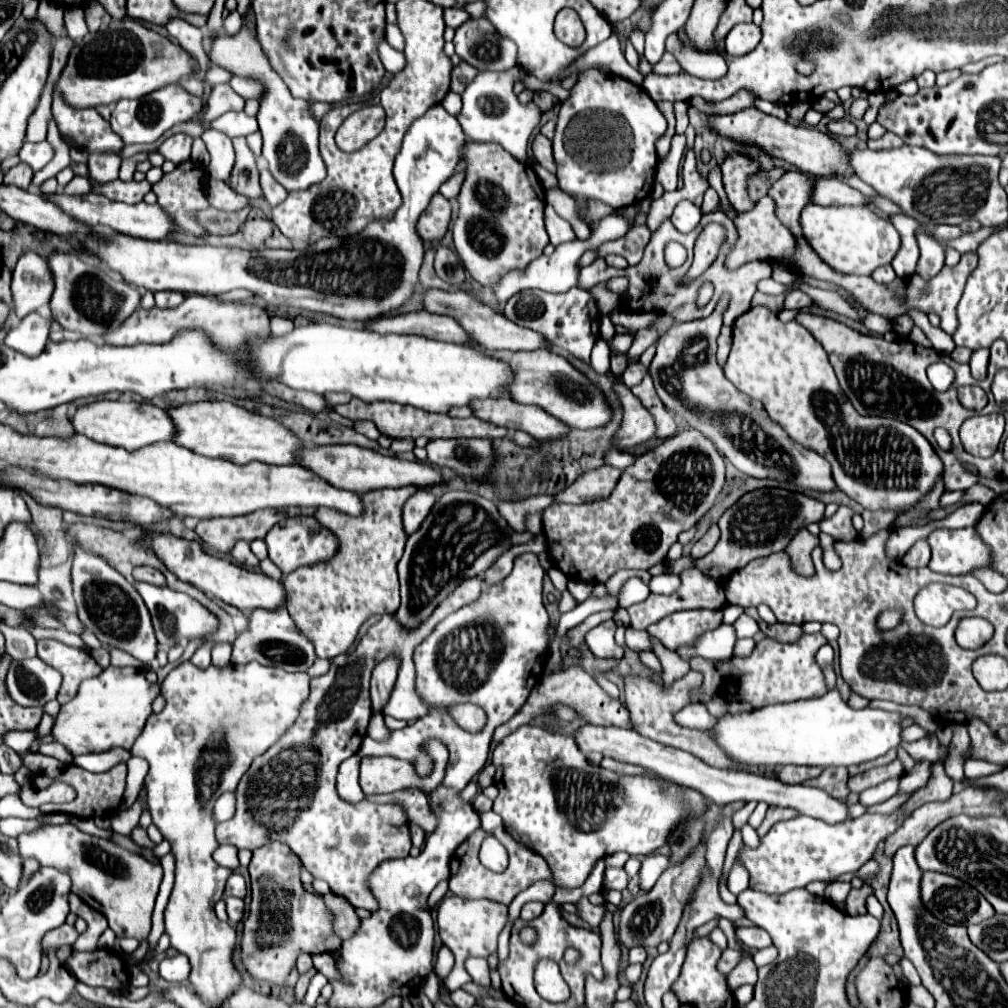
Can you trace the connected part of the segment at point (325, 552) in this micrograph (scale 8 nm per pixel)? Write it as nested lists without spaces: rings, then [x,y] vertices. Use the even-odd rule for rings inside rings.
[[[286,517],[268,531],[264,539],[268,545],[268,557],[280,567],[284,575],[296,571],[302,565],[324,563],[340,549],[336,535],[332,535],[332,531],[326,531],[326,527],[318,527],[316,523],[318,521],[314,517]]]

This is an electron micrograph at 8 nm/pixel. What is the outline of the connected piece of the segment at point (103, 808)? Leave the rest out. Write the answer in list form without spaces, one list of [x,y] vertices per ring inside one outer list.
[[[120,763],[106,773],[90,773],[80,767],[66,767],[56,779],[50,779],[48,775],[36,775],[34,787],[46,789],[54,781],[62,781],[62,783],[68,783],[70,787],[74,787],[76,799],[72,803],[64,803],[64,805],[46,803],[40,807],[44,813],[66,813],[66,815],[76,815],[76,817],[102,817],[104,813],[114,815],[122,803],[122,795],[124,795],[124,787],[126,787],[126,765]]]

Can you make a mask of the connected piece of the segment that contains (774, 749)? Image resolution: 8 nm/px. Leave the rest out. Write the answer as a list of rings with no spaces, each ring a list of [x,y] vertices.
[[[838,691],[818,699],[800,699],[796,703],[776,703],[742,713],[724,713],[714,727],[706,731],[730,759],[748,765],[814,765],[848,767],[876,759],[900,745],[900,715],[878,709],[850,709]]]

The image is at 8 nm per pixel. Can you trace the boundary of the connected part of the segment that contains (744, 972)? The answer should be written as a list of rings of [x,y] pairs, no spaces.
[[[742,957],[740,963],[732,969],[732,973],[726,977],[728,979],[728,987],[732,987],[732,991],[736,991],[738,987],[750,983],[756,983],[756,965],[752,961],[752,957]]]

